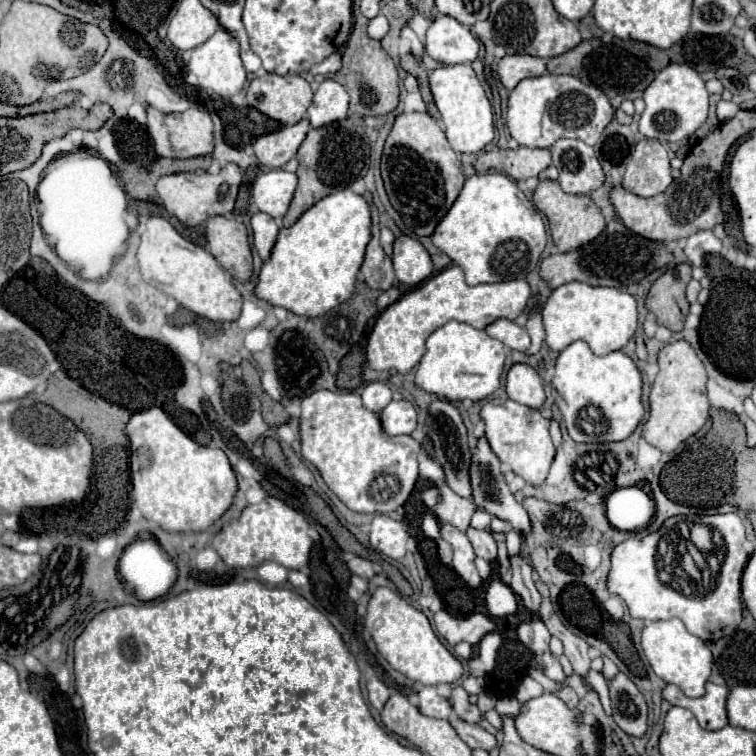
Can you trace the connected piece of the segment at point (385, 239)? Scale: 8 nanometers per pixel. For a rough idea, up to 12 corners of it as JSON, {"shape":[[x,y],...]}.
{"shape":[[382,227],[380,245],[388,257],[392,257],[392,231]]}

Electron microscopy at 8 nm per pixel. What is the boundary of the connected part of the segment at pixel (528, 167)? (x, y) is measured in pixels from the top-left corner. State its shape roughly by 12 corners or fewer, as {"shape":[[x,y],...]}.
{"shape":[[548,149],[482,153],[478,171],[514,181],[538,177],[552,163]]}

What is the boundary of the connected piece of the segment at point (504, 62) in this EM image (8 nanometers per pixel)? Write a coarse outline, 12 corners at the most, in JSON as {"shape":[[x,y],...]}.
{"shape":[[506,55],[498,63],[502,85],[512,91],[526,77],[546,75],[546,61]]}

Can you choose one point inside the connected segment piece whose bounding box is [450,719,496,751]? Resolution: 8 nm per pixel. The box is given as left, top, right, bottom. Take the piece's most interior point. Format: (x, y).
(476, 737)

